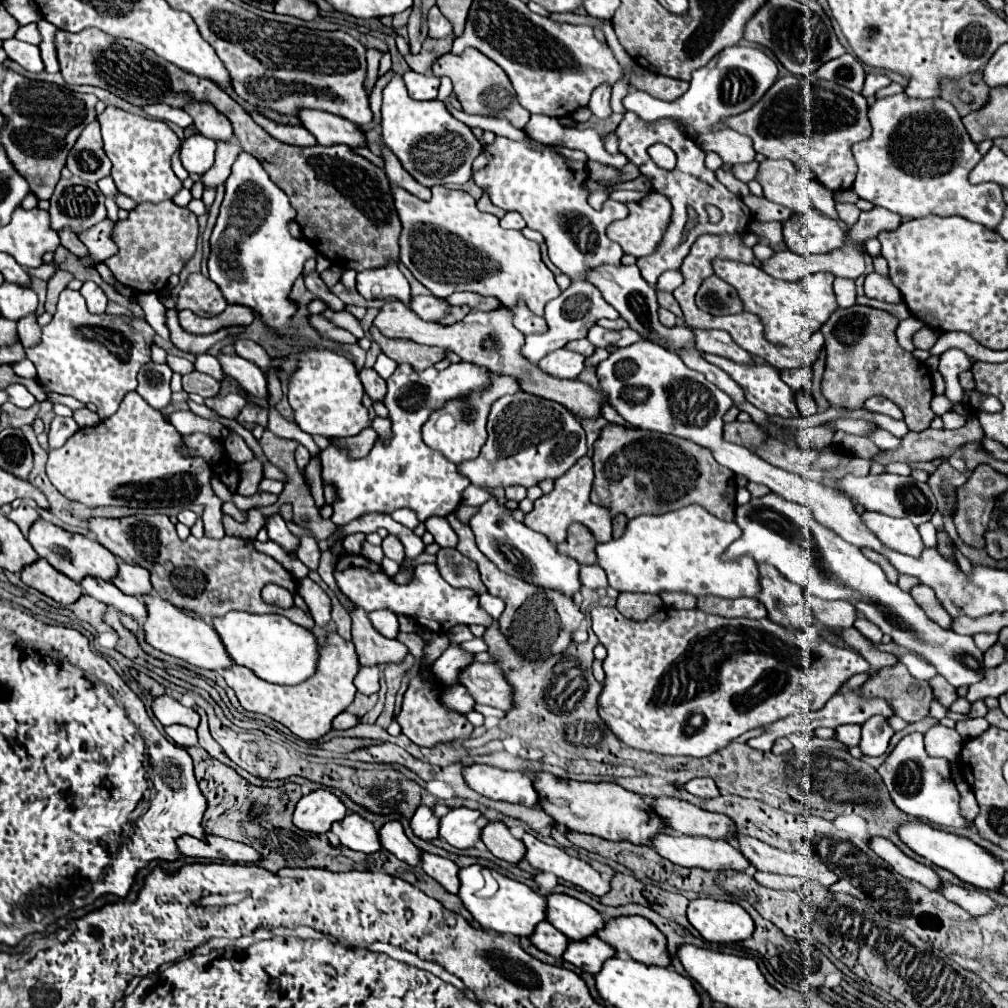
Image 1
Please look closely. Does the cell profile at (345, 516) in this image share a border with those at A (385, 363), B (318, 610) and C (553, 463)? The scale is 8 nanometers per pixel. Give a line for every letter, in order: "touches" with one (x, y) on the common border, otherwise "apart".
A: touches (393, 372)
B: apart
C: touches (462, 475)

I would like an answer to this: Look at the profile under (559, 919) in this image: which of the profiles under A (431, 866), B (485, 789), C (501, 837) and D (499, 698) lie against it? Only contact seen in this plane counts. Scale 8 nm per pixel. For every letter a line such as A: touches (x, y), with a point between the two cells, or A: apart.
A: apart
B: apart
C: apart
D: apart

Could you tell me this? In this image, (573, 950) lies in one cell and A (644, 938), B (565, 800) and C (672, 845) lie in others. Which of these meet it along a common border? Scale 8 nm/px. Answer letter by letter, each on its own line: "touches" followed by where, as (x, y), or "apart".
A: touches (606, 943)
B: apart
C: apart

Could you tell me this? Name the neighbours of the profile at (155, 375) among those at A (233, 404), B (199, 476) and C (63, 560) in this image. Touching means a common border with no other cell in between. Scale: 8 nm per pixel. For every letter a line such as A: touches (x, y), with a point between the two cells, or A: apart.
A: apart
B: touches (146, 401)
C: apart

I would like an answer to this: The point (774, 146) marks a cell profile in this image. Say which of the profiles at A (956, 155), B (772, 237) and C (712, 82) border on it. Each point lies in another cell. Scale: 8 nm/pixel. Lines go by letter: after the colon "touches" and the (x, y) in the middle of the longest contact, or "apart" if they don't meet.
A: touches (857, 142)
B: apart
C: touches (753, 104)

